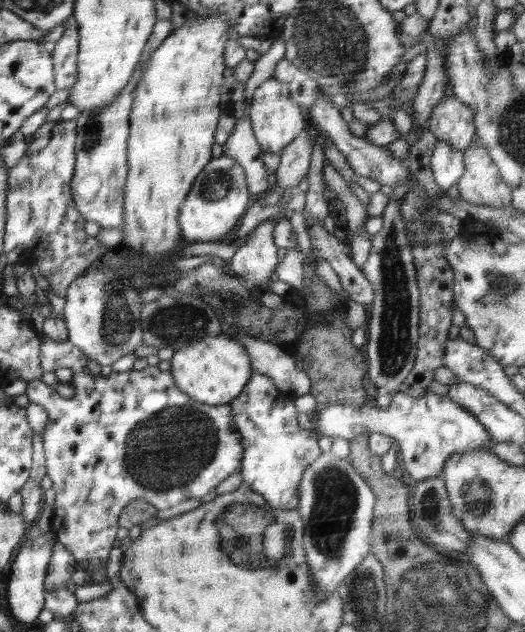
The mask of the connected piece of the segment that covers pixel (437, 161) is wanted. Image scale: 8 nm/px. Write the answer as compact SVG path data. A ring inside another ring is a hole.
M439 140L431 155L431 171L434 182L447 191L456 185L465 173L463 151L451 147L447 141Z

